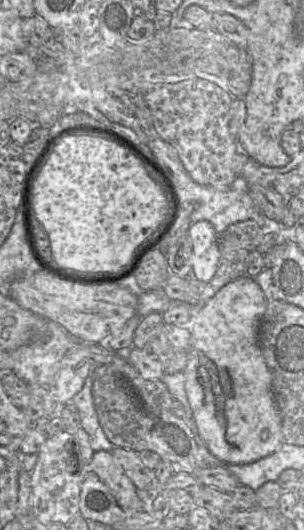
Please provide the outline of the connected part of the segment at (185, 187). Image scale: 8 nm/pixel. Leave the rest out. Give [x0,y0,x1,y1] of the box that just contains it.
[147,136,266,236]

